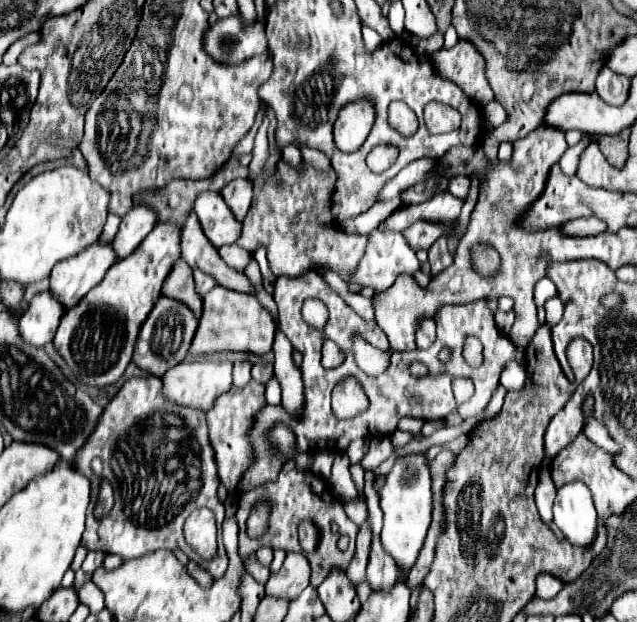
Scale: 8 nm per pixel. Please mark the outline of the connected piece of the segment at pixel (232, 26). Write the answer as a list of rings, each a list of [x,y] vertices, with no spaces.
[[[241,16],[217,20],[205,34],[205,50],[217,62],[235,64],[267,50],[267,38],[261,22],[243,26]]]

